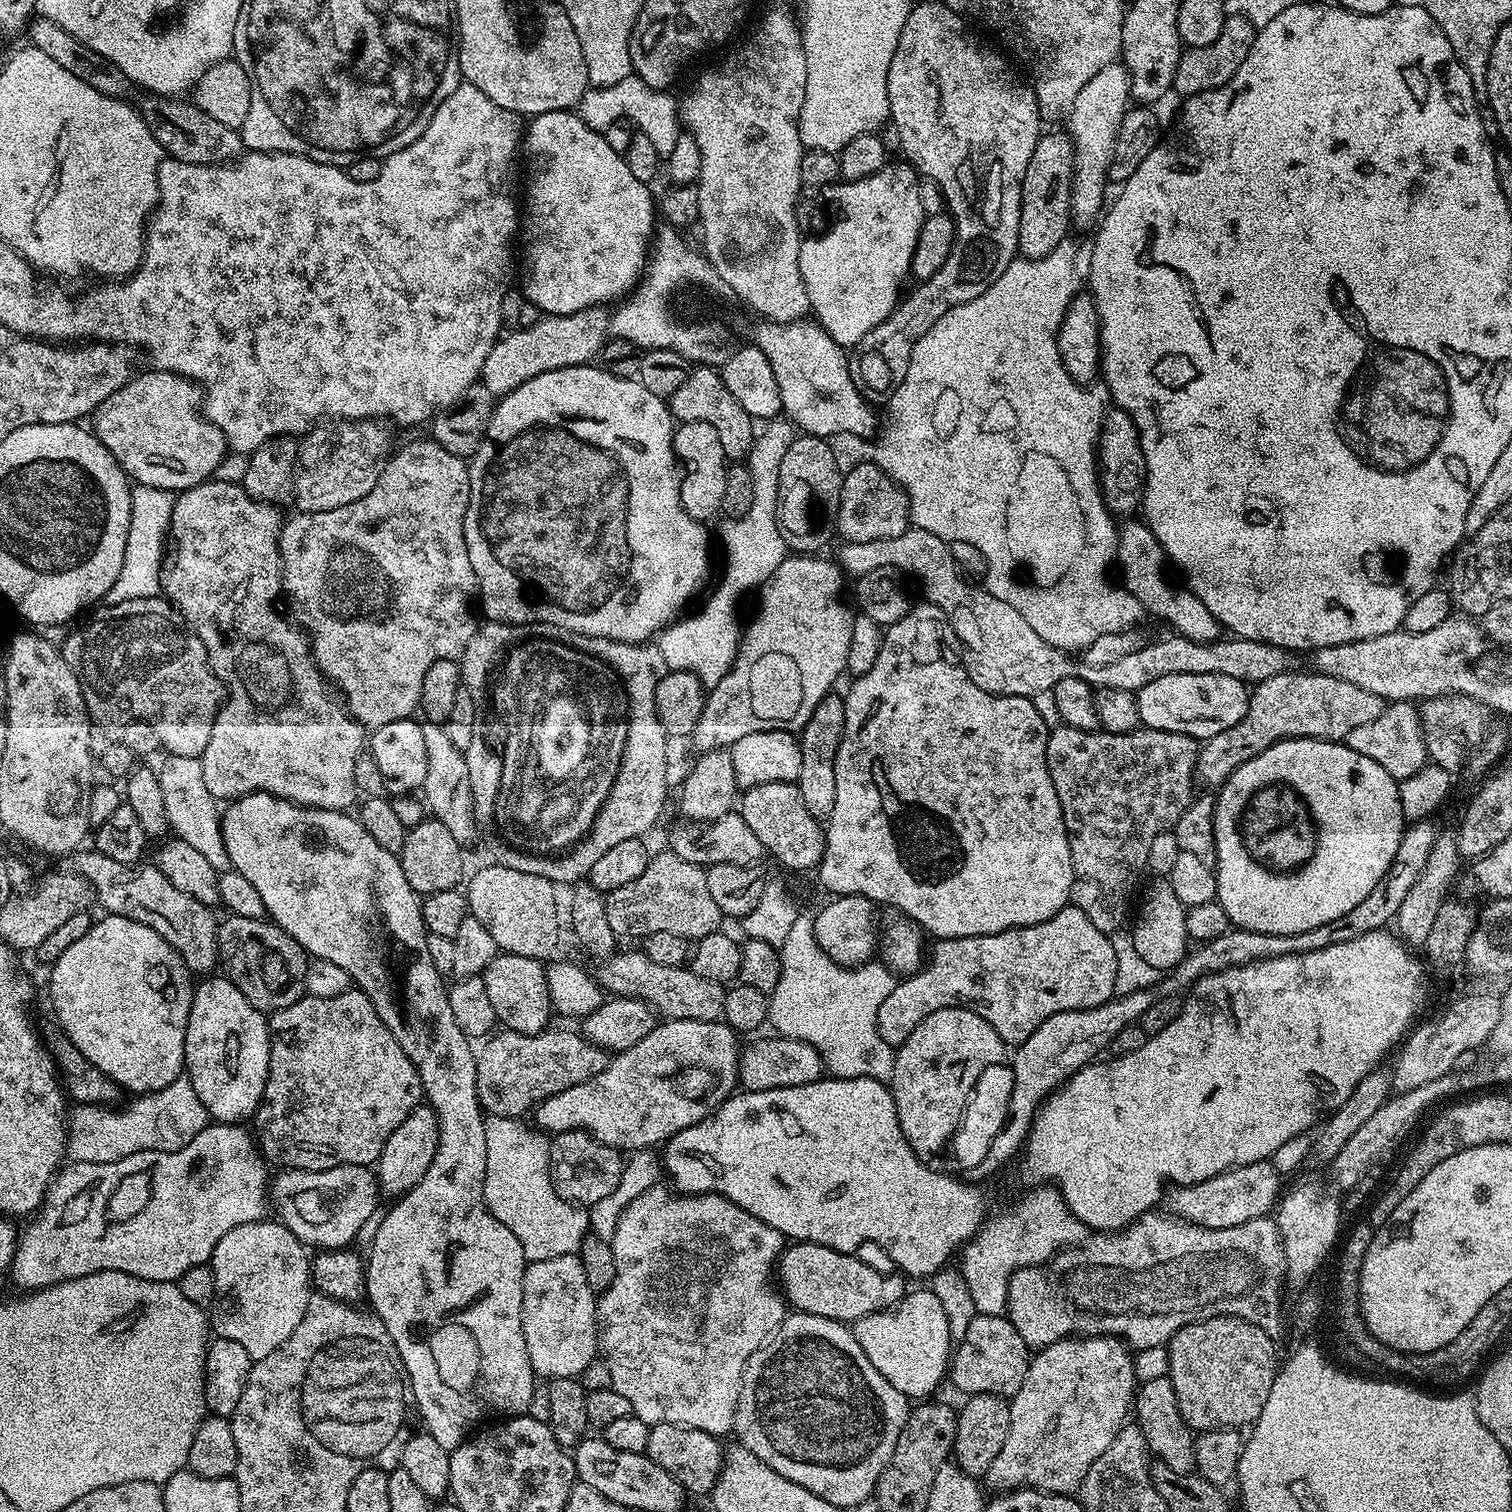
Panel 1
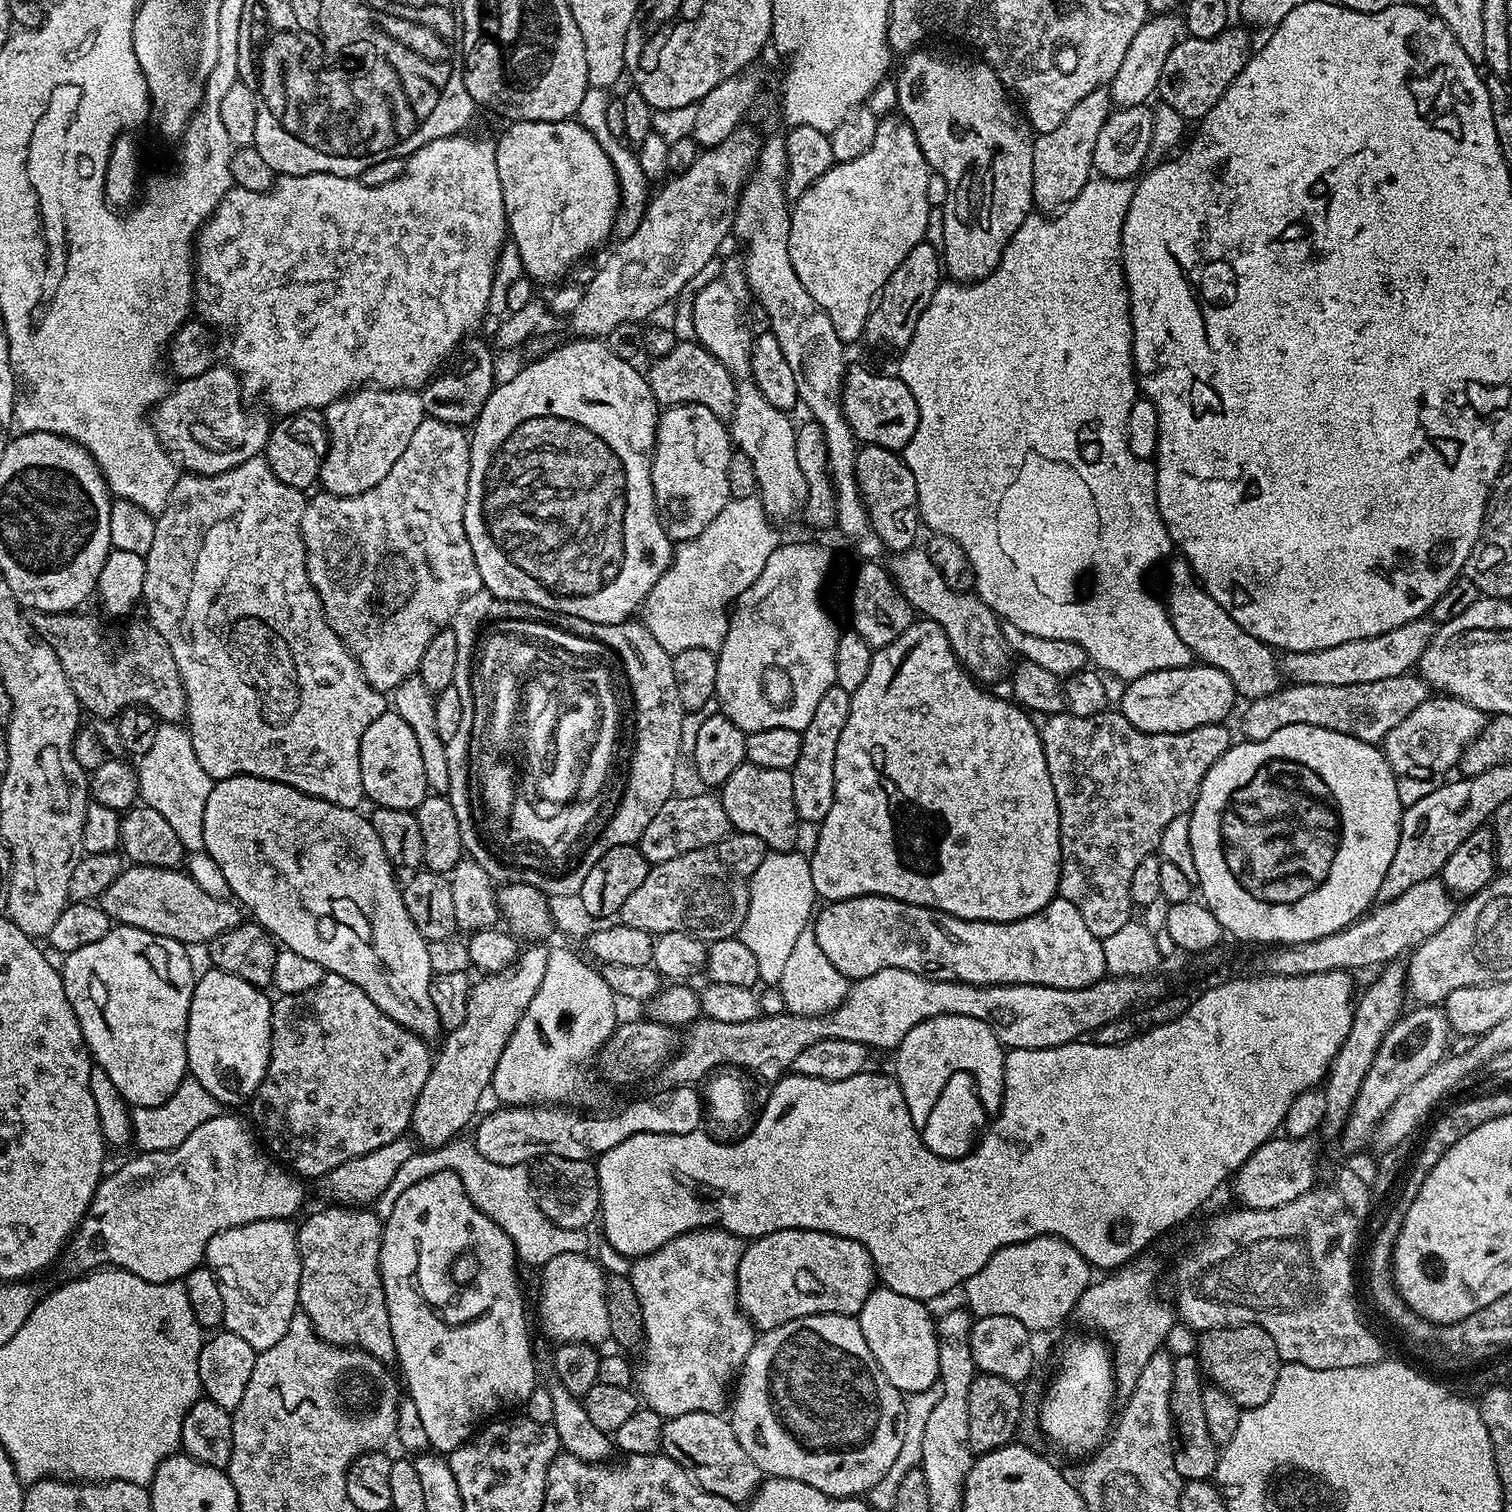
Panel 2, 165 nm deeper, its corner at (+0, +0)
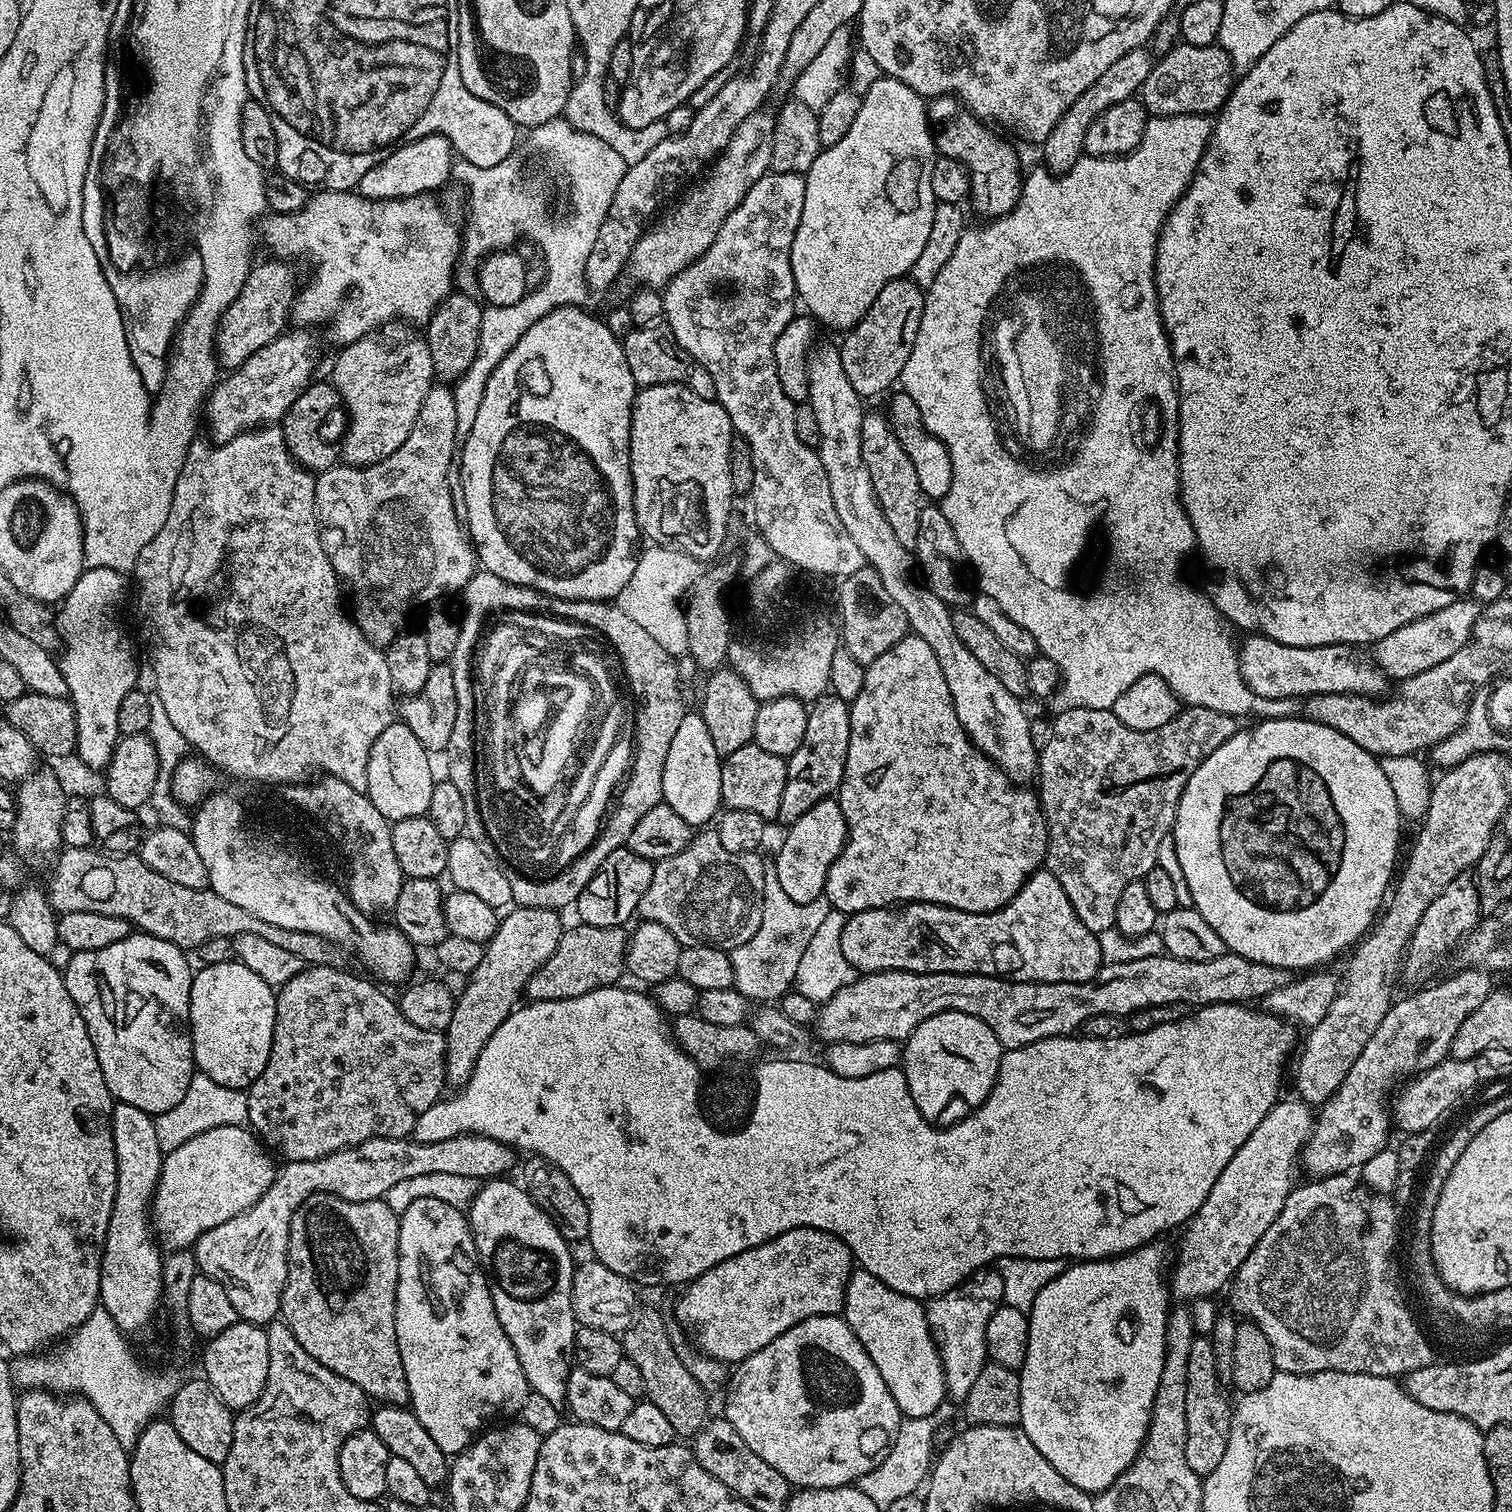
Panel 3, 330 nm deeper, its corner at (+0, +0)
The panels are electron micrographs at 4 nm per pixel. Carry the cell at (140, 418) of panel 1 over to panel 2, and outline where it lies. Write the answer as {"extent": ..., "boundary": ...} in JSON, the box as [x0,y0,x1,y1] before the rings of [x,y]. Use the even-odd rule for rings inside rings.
{"extent":[151,366,270,476],"boundary":[[[213,366],[206,370],[206,374],[198,374],[198,378],[180,380],[169,391],[168,395],[156,405],[151,413],[152,428],[160,439],[160,445],[173,457],[178,458],[181,469],[197,476],[217,476],[250,458],[261,455],[268,444],[270,420],[264,416],[251,416],[244,409],[246,403],[242,395],[240,377],[232,371],[231,367]]]}

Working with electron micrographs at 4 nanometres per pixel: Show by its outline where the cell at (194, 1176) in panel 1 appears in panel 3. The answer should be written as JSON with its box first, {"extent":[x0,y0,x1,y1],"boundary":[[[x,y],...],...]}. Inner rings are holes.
{"extent":[150,1124,278,1250],"boundary":[[[243,1124],[214,1126],[214,1130],[206,1130],[206,1134],[198,1134],[190,1138],[190,1142],[178,1146],[178,1150],[167,1153],[150,1209],[150,1220],[159,1243],[168,1250],[191,1249],[206,1230],[214,1230],[214,1226],[222,1226],[222,1222],[230,1222],[230,1218],[250,1210],[250,1206],[254,1206],[274,1182],[278,1164],[271,1158],[260,1137]]]}

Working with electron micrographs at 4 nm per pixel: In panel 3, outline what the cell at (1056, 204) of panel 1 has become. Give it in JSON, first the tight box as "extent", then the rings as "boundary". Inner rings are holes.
{"extent":[1042,47,1154,174],"boundary":[[[1147,47],[1130,50],[1130,54],[1122,54],[1118,62],[1114,62],[1101,74],[1094,82],[1094,86],[1086,89],[1082,95],[1074,101],[1074,106],[1058,118],[1058,126],[1050,130],[1050,134],[1042,142],[1044,148],[1044,160],[1049,172],[1053,174],[1063,174],[1070,171],[1074,162],[1078,162],[1081,156],[1085,155],[1084,143],[1086,142],[1086,130],[1090,130],[1090,122],[1098,114],[1110,110],[1110,106],[1118,106],[1118,102],[1131,100],[1143,89],[1146,78],[1150,74],[1154,63],[1154,56],[1151,51],[1148,53]]]}

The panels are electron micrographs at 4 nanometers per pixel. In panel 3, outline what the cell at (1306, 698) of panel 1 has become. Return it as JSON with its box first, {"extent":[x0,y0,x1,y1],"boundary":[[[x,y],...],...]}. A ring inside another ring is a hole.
{"extent":[1303,647,1492,758],"boundary":[[[1471,647],[1458,650],[1454,658],[1446,658],[1446,662],[1438,662],[1431,670],[1422,670],[1422,674],[1406,678],[1399,685],[1400,692],[1394,693],[1389,700],[1350,694],[1318,694],[1303,701],[1303,715],[1346,734],[1350,742],[1362,746],[1362,750],[1377,758],[1423,753],[1462,727],[1472,695],[1492,680],[1491,662],[1475,656],[1472,651]]]}

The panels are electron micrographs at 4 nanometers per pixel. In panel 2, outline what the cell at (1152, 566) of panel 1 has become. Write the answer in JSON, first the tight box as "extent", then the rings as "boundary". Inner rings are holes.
{"extent":[1166,558,1282,702],"boundary":[[[1176,558],[1176,561],[1168,568],[1166,607],[1178,638],[1186,642],[1186,646],[1199,663],[1222,670],[1222,674],[1230,677],[1232,685],[1236,688],[1237,697],[1244,699],[1245,696],[1245,701],[1251,702],[1268,694],[1274,694],[1282,687],[1282,669],[1278,663],[1277,653],[1258,638],[1254,638],[1254,634],[1246,634],[1246,630],[1242,630],[1242,626],[1238,626],[1238,622],[1234,622],[1234,618],[1230,618],[1230,614],[1226,614],[1226,610],[1222,610],[1222,606],[1218,606],[1214,598],[1210,598],[1203,584],[1192,575],[1187,563],[1180,558]]]}

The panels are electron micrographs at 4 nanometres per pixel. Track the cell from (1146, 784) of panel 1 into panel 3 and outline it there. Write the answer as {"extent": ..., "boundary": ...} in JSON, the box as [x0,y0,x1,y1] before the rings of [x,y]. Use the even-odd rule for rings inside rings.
{"extent":[1038,706,1238,934],"boundary":[[[1188,706],[1177,712],[1174,719],[1166,722],[1166,726],[1158,726],[1158,730],[1130,730],[1130,726],[1118,722],[1115,714],[1107,708],[1102,710],[1065,708],[1057,713],[1056,721],[1052,724],[1052,733],[1049,734],[1048,741],[1039,749],[1038,785],[1040,784],[1040,788],[1038,787],[1038,795],[1042,801],[1042,811],[1048,826],[1046,868],[1054,874],[1054,878],[1058,878],[1058,882],[1062,882],[1062,890],[1066,890],[1066,898],[1070,898],[1070,906],[1074,906],[1074,914],[1082,918],[1082,926],[1086,926],[1086,930],[1099,934],[1102,930],[1115,928],[1118,898],[1122,898],[1122,890],[1126,890],[1130,882],[1143,880],[1149,870],[1157,867],[1162,838],[1170,835],[1172,825],[1176,822],[1176,811],[1180,805],[1184,787],[1190,782],[1194,770],[1198,770],[1201,762],[1210,754],[1214,754],[1214,750],[1218,750],[1222,742],[1229,740],[1238,731],[1238,720],[1237,717],[1222,714],[1218,710]]]}

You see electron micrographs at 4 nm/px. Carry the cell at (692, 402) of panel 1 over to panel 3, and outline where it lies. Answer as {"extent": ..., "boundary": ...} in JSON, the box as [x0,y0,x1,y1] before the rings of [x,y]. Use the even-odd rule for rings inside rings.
{"extent":[622,322,716,400],"boundary":[[[661,322],[649,328],[633,328],[629,336],[623,337],[622,343],[626,366],[630,366],[630,374],[634,374],[634,382],[640,388],[681,384],[702,398],[716,400],[714,378],[710,378],[710,370],[706,370],[706,366],[702,366],[679,344],[667,323]]]}

